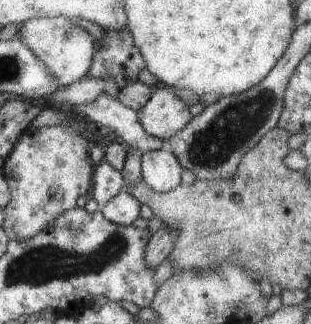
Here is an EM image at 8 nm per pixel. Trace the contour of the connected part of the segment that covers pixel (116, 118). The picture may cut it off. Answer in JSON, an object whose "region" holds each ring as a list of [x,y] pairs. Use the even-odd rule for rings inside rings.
{"region":[[[105,91],[93,105],[76,105],[75,112],[79,118],[91,118],[97,127],[109,127],[123,143],[141,150],[143,154],[166,148],[160,137],[149,135],[143,129],[135,110],[123,105],[118,99],[110,98]]]}

